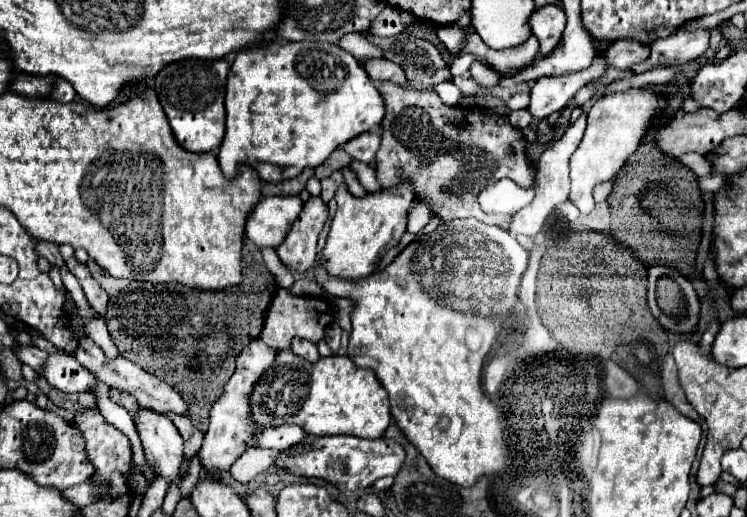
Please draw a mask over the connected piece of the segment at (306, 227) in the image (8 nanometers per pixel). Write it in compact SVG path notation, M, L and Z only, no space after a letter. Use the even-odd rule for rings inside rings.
M310 198L304 204L302 214L292 224L284 242L276 248L280 260L288 268L296 272L306 272L314 266L316 240L326 222L326 216L328 216L328 208L320 198Z

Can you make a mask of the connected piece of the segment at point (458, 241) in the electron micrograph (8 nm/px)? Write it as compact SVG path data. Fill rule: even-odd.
M462 218L462 220L452 220L448 224L440 224L438 230L433 231L428 236L424 234L422 240L410 242L380 272L374 272L374 274L370 274L366 278L360 278L360 280L330 278L330 280L322 283L324 290L330 292L330 294L342 296L342 298L348 298L348 300L354 302L354 310L350 314L350 318L352 318L352 332L350 332L350 344L348 344L348 356L350 356L350 360L354 360L356 366L370 368L370 370L374 370L378 374L378 380L382 382L382 386L388 392L392 416L394 416L396 424L400 426L400 430L404 430L406 438L414 446L418 446L418 450L422 452L422 456L426 456L426 460L430 462L432 470L440 478L446 478L448 482L454 482L458 486L472 486L480 476L484 476L484 474L496 474L496 472L500 472L500 470L506 468L506 454L504 454L500 414L498 414L496 404L490 402L490 398L482 390L482 368L484 368L484 360L486 360L488 352L492 350L492 344L496 342L498 332L504 328L504 322L514 312L514 306L518 302L520 282L522 282L522 276L524 276L524 272L528 268L528 260L530 260L530 252L508 230L504 230L500 226L484 224L484 222L476 220L476 218Z

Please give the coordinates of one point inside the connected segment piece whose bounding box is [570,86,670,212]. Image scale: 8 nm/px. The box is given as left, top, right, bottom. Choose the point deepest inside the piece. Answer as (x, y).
(617, 123)

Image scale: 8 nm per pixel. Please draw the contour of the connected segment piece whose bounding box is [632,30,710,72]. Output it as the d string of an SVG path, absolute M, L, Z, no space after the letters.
M678 30L678 34L672 34L662 42L654 42L654 46L650 46L652 50L650 58L642 64L632 66L632 70L646 72L654 68L658 62L662 62L664 66L670 66L670 62L674 62L674 66L686 64L704 54L708 50L708 42L710 42L710 30L696 30L696 32Z

